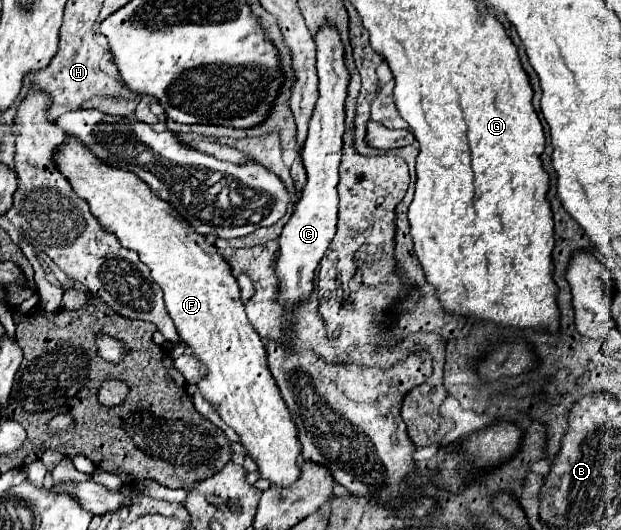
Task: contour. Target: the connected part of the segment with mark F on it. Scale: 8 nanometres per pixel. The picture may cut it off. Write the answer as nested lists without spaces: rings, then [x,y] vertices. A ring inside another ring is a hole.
[[[67,137],[67,141],[57,153],[55,163],[59,165],[59,171],[63,171],[63,175],[71,181],[75,193],[79,193],[89,203],[91,213],[99,219],[99,223],[107,231],[113,231],[123,247],[137,251],[141,261],[151,269],[151,279],[163,289],[167,313],[171,315],[181,341],[187,345],[191,355],[205,367],[205,377],[197,383],[203,399],[209,401],[219,413],[219,417],[225,421],[225,425],[239,435],[239,443],[245,447],[245,451],[257,465],[259,479],[267,479],[271,481],[271,485],[281,487],[293,485],[301,475],[299,431],[287,411],[287,405],[279,393],[275,379],[271,377],[265,343],[251,327],[251,323],[247,323],[243,301],[239,299],[239,285],[231,273],[229,263],[217,253],[213,245],[205,241],[201,233],[187,225],[185,219],[177,215],[177,211],[167,201],[159,199],[135,173],[103,163],[77,139]]]

